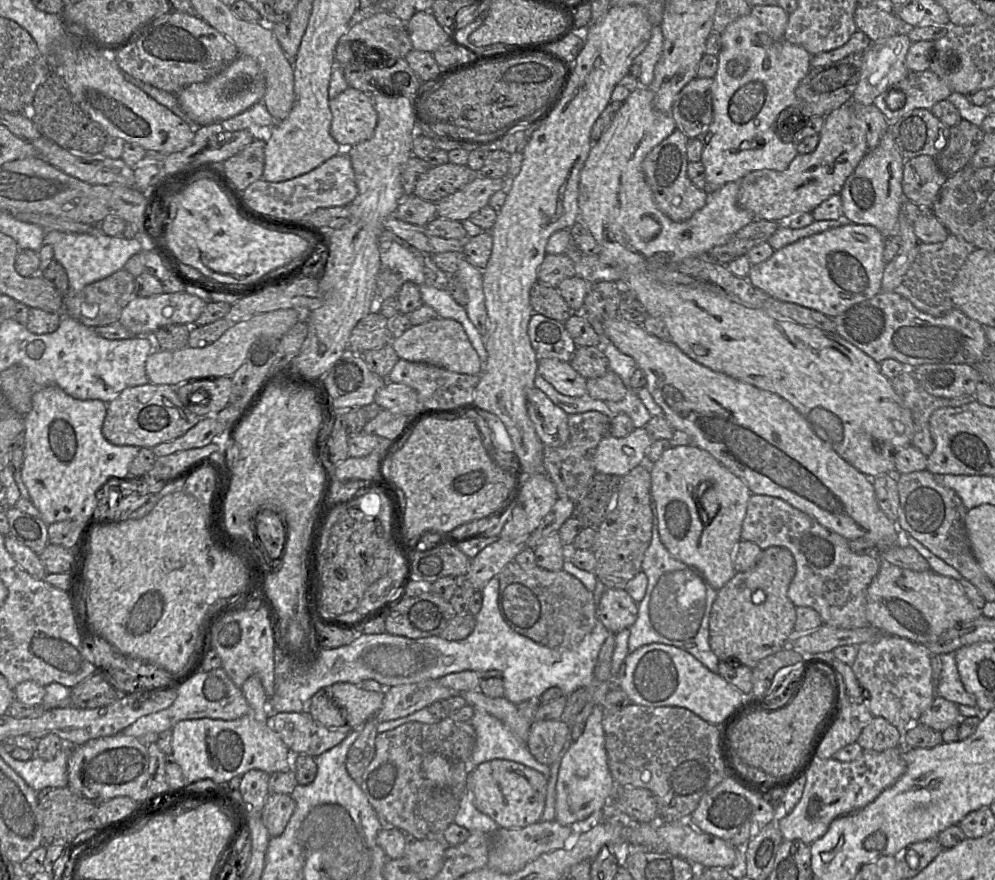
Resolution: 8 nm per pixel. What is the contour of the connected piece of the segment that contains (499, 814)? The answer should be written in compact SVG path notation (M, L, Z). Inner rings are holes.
M494 759L476 767L470 766L466 788L473 793L474 805L499 827L524 828L541 821L545 808L548 779L540 772L521 763Z

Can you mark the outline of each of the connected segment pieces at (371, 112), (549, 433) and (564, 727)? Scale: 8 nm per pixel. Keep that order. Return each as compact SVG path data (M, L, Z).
M349 86L335 98L329 99L329 107L332 113L330 134L340 145L338 154L346 154L344 150L347 147L373 136L378 116L366 93Z
M533 387L528 391L526 409L544 446L557 447L567 441L568 414L555 405L542 390Z
M561 720L533 721L526 746L541 764L551 765L569 740L571 726Z

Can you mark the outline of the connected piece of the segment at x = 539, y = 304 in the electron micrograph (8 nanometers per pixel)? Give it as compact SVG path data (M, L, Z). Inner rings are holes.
M539 282L535 283L530 290L530 303L534 313L561 322L565 322L573 314L557 287Z

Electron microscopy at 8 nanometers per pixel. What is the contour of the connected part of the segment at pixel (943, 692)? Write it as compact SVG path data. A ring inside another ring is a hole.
M955 652L940 654L942 661L942 672L936 686L937 696L941 696L956 704L970 707L977 706L976 699L969 694L961 681L957 668Z

